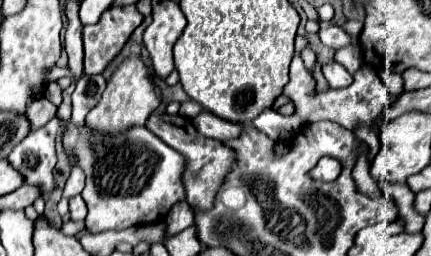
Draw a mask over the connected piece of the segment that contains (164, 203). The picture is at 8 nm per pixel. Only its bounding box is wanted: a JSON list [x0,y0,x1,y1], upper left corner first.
[62,75,186,233]

